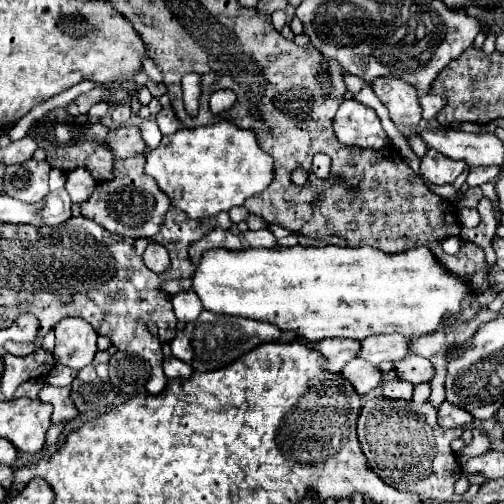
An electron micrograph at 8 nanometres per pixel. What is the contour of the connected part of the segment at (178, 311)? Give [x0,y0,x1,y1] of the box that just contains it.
[170,290,204,322]

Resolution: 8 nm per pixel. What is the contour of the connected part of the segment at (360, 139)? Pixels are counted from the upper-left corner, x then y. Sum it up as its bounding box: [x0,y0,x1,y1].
[334,100,388,148]

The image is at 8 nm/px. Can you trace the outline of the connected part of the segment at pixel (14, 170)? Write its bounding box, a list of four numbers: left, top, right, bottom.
[4,160,48,204]

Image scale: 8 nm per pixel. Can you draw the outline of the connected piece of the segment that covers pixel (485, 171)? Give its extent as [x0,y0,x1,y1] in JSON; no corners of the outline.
[466,166,500,186]

